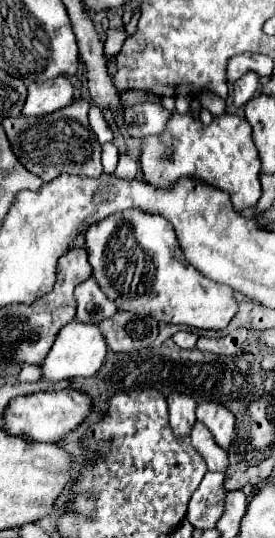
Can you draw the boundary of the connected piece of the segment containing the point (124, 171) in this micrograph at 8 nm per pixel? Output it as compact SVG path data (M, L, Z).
M127 154L120 156L114 175L120 178L134 179L137 174L137 162Z

